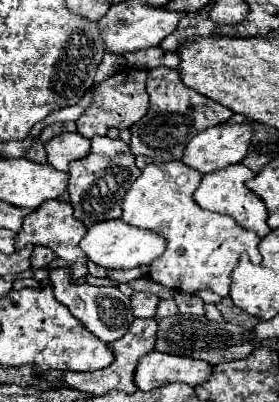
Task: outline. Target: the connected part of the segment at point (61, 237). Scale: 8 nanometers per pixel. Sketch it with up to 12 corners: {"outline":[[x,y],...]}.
{"outline":[[46,200],[24,218],[16,248],[48,246],[70,264],[72,280],[88,274],[78,246],[86,234],[70,204]]}

